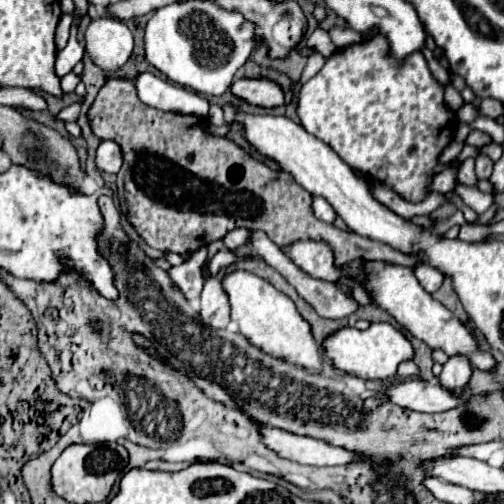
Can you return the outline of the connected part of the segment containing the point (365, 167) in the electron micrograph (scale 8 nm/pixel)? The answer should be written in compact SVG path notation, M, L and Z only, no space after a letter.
M380 36L338 48L320 72L300 86L296 114L300 124L330 144L346 164L362 172L370 182L388 186L408 202L420 202L430 194L434 166L458 126L456 114L444 104L444 86L432 76L424 54L408 54L404 62L396 62L396 58L388 58L388 40Z

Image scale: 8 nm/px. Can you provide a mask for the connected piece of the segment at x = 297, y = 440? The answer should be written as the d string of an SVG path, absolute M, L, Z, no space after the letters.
M262 428L262 438L268 448L272 448L282 458L312 464L312 466L338 466L356 460L356 454L344 448L330 446L322 440L290 434L276 428Z

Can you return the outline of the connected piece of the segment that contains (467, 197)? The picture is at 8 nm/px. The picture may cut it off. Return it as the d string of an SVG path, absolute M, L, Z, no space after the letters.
M458 184L454 192L456 192L456 194L464 200L464 204L470 206L476 214L486 212L486 210L492 206L492 194L484 194L484 192L480 192L478 188L468 188L468 186Z

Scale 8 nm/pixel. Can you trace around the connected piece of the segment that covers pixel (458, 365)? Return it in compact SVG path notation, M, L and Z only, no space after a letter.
M454 354L454 356L448 356L448 360L444 362L444 368L438 380L444 388L452 392L462 392L462 388L466 388L470 382L470 374L472 374L472 366L468 358L462 354Z

